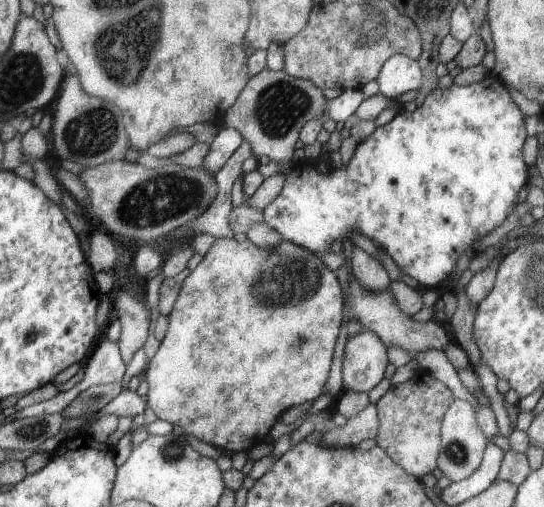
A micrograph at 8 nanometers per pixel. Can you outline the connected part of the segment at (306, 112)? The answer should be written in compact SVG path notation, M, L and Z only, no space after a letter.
M263 69L243 89L237 101L224 113L221 126L235 128L251 142L255 160L267 155L271 160L287 162L293 165L295 143L300 139L300 128L309 120L323 115L327 100L323 90L318 89L311 81L287 75L283 70Z

